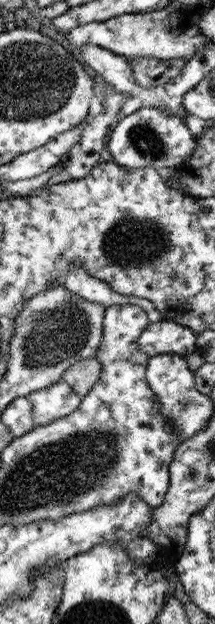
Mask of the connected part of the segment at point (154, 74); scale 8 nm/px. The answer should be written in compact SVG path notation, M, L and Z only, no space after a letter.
M126 60L131 71L133 81L141 89L153 89L165 85L167 81L173 80L185 66L185 60Z

